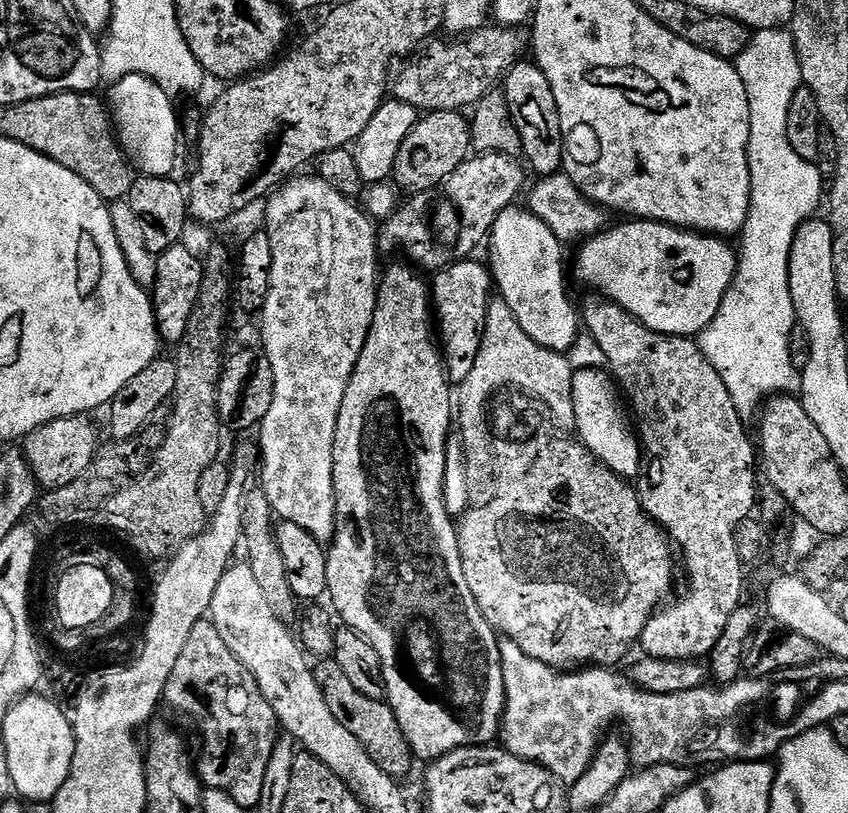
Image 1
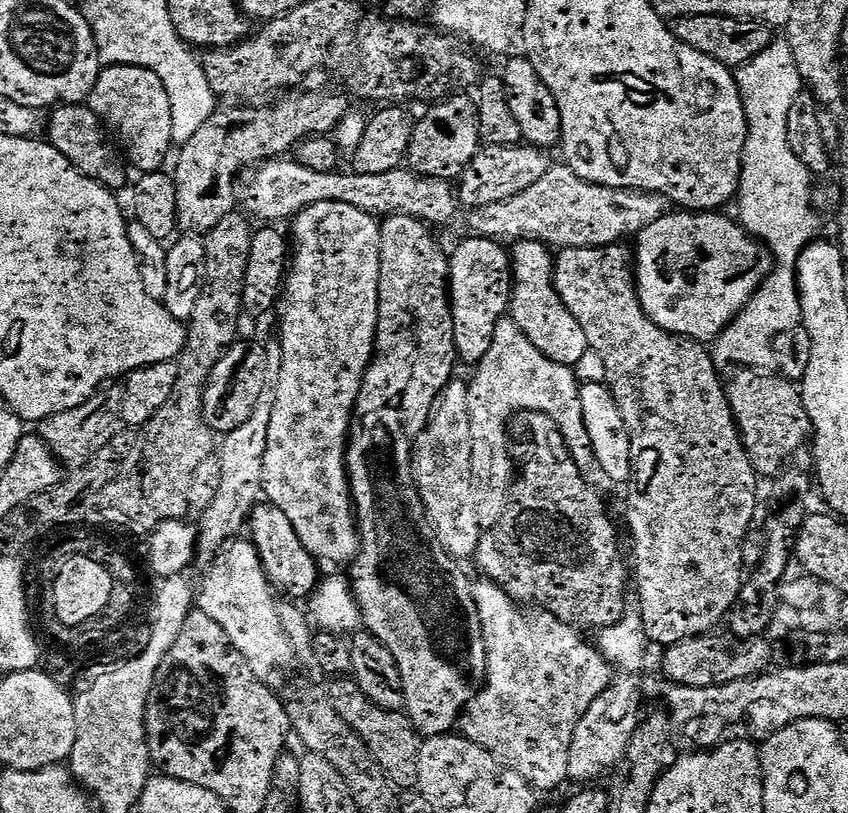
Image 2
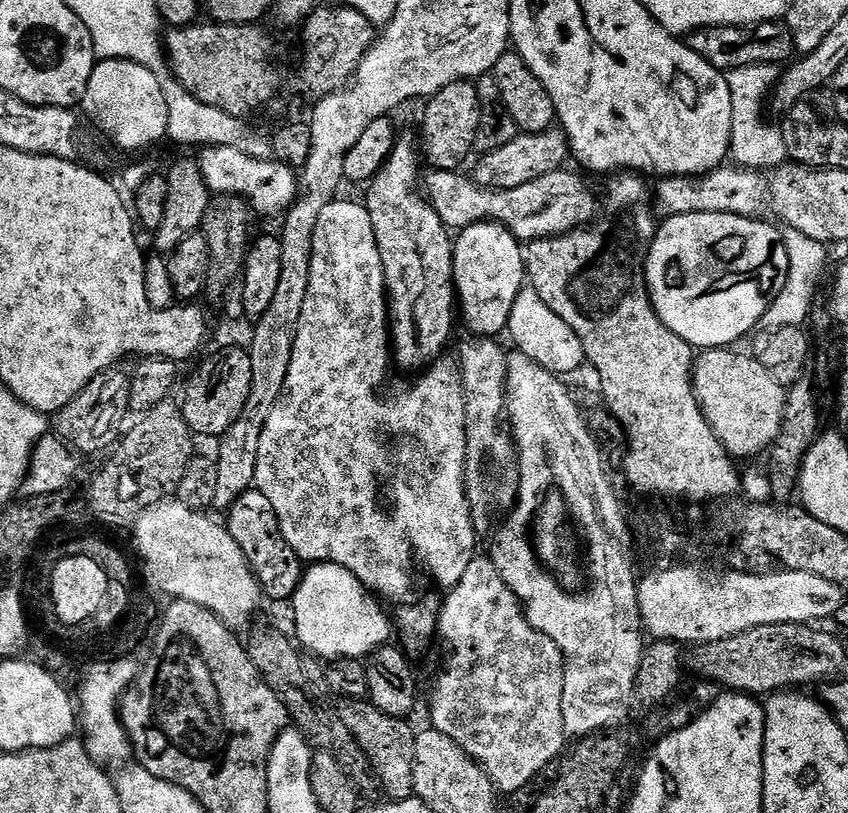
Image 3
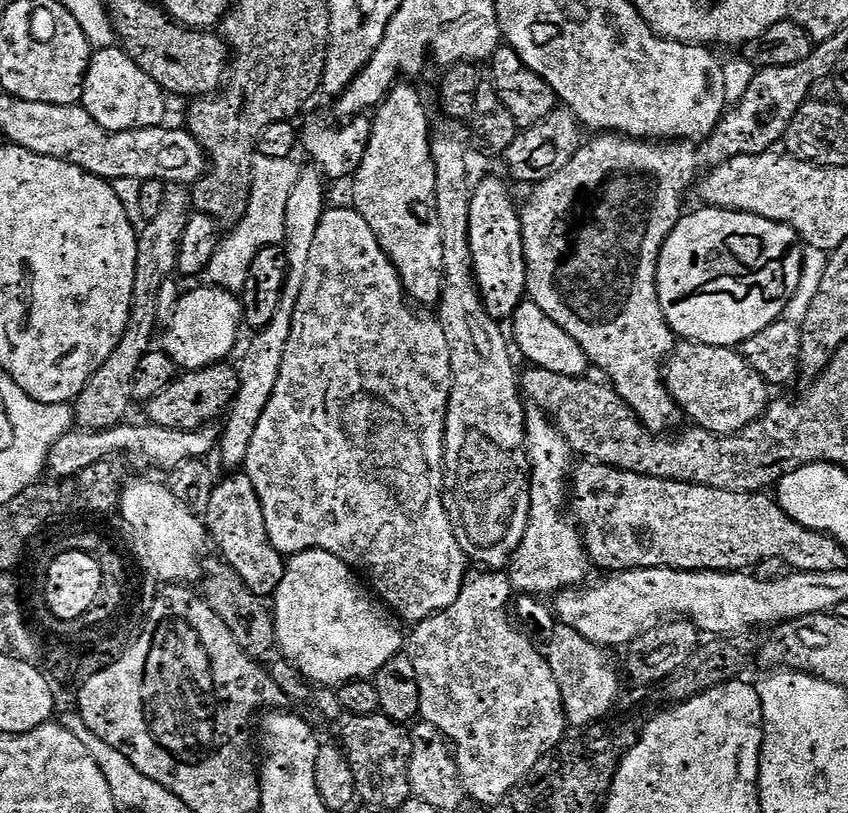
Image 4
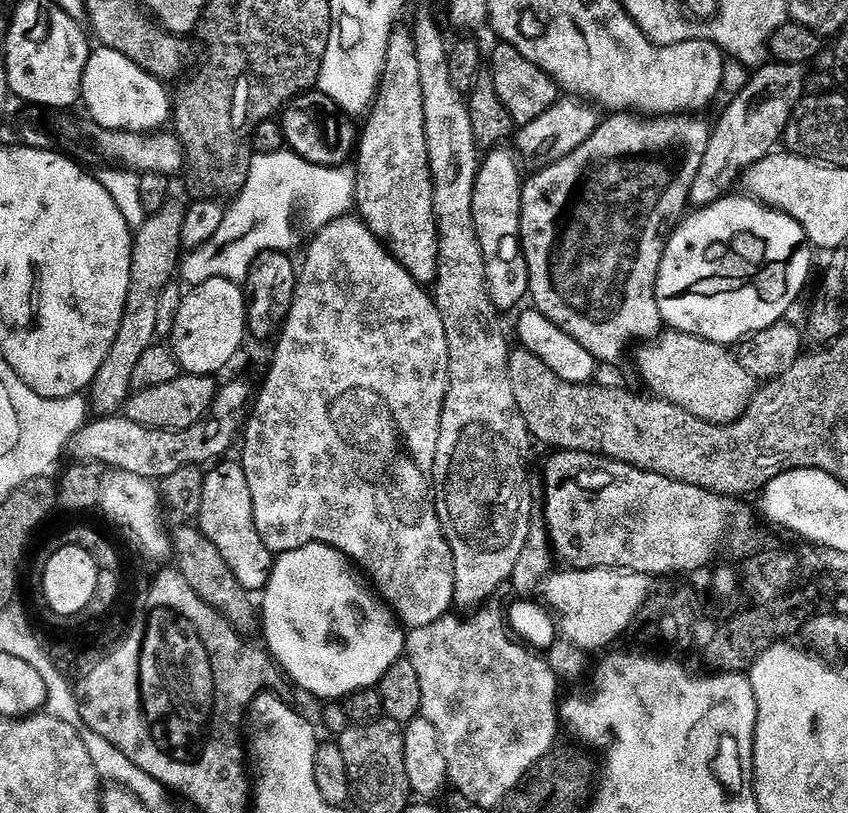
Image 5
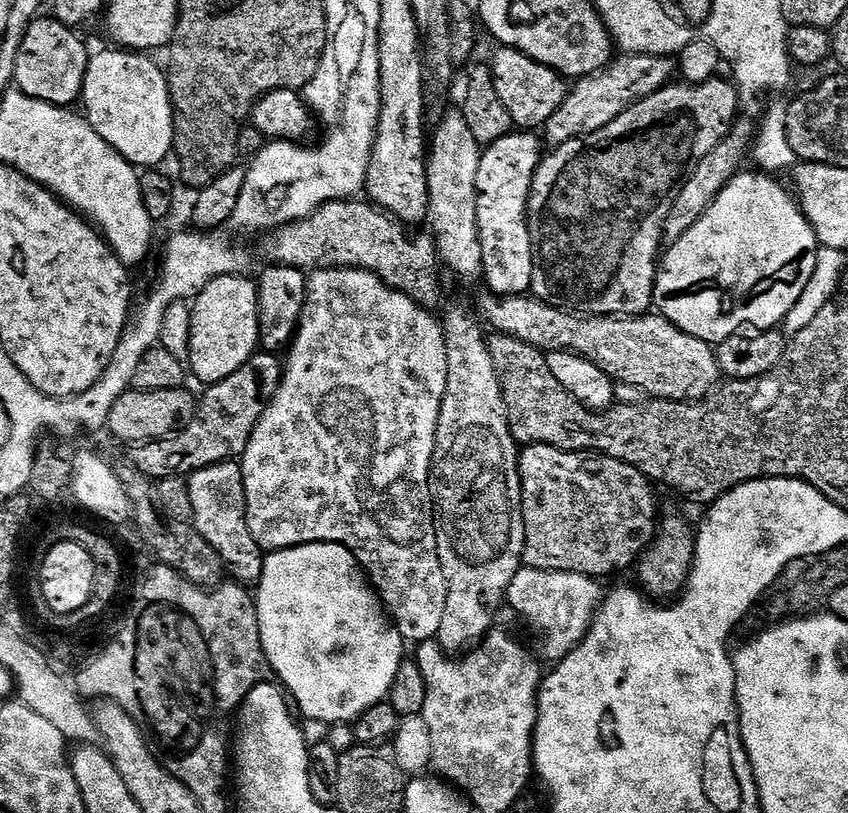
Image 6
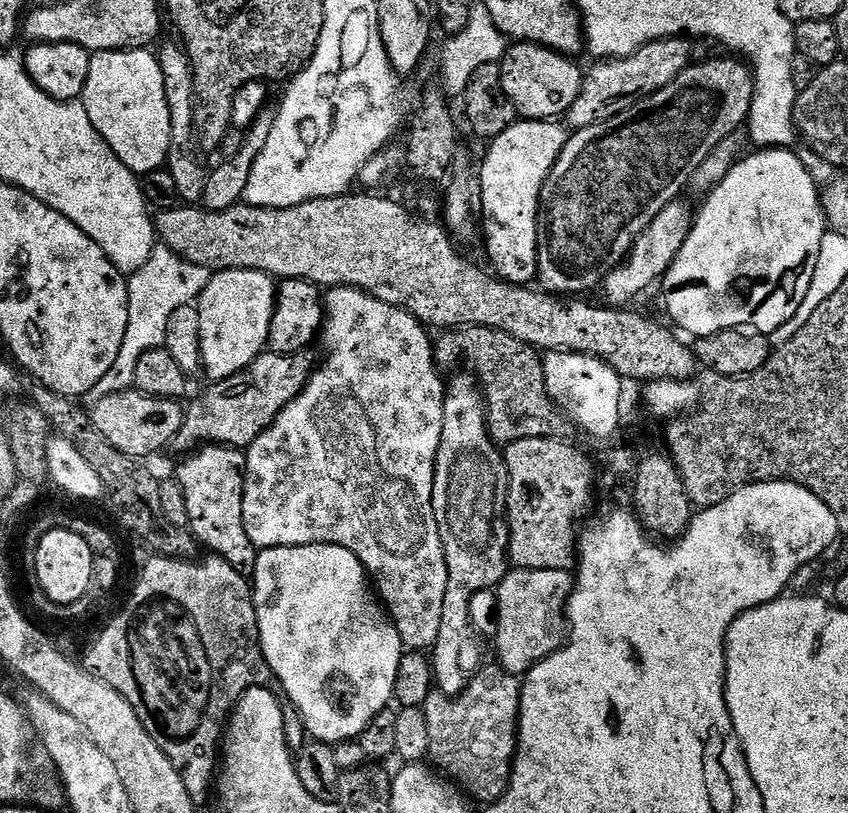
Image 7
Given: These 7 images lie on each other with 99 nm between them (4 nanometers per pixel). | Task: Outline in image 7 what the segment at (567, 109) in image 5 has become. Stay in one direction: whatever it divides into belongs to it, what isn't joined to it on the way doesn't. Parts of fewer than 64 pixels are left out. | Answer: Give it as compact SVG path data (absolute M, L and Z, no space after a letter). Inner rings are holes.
M668 36L664 40L652 40L629 56L604 58L592 69L584 72L584 85L574 98L574 106L566 114L569 129L589 128L598 122L606 122L634 106L640 100L653 96L658 90L670 86L678 74L685 72L693 63L691 39L684 36Z

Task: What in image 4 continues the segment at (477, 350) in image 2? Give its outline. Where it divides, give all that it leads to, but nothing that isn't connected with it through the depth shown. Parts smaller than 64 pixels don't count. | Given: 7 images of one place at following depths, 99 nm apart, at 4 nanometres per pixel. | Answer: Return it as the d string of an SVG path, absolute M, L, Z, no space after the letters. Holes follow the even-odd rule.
M496 176L486 177L480 185L477 183L473 187L470 202L470 254L476 285L484 308L498 322L507 321L516 313L516 307L525 303L528 290L520 212L518 204L516 208L512 201L509 181L504 180Z

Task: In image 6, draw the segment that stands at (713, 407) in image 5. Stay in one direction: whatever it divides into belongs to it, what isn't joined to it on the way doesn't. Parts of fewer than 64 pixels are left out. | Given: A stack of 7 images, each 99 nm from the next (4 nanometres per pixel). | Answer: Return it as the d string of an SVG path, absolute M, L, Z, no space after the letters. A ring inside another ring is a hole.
M531 294L485 295L478 312L489 329L496 328L492 330L518 338L545 354L559 350L586 358L613 381L620 383L621 380L645 392L645 397L700 402L721 383L715 347L707 340L694 338L694 334L686 334L662 315L586 316L555 308Z

